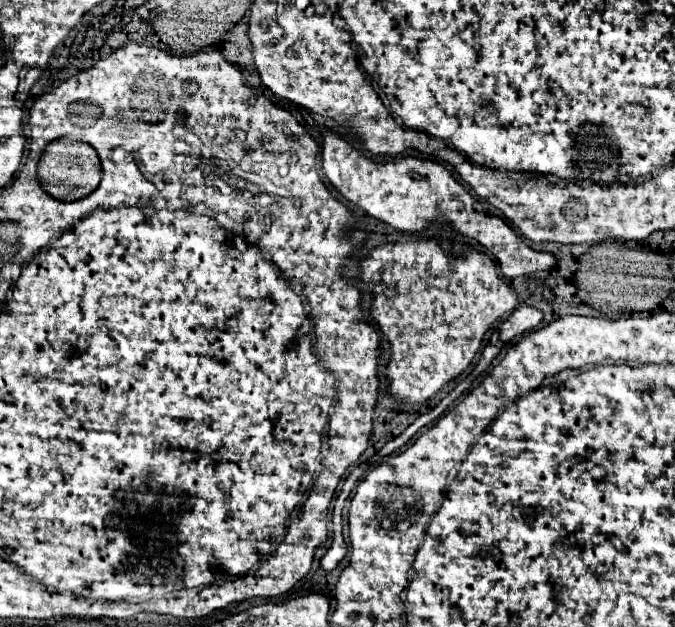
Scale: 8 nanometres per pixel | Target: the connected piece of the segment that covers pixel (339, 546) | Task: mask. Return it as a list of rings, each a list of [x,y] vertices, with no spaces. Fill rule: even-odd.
[[[332,543],[332,547],[326,551],[326,555],[322,557],[322,561],[320,561],[320,565],[326,569],[326,571],[332,571],[332,569],[336,569],[336,565],[346,557],[346,543]]]

